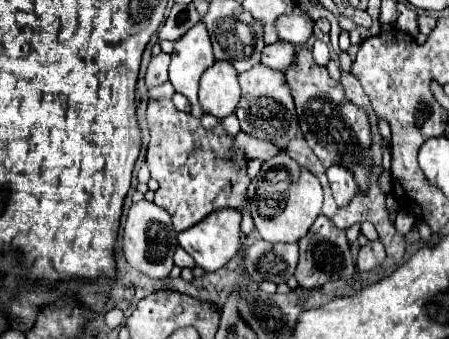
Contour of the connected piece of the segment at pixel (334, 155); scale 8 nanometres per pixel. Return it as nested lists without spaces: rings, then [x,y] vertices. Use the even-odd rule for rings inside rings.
[[[299,47],[295,53],[295,61],[285,71],[287,85],[291,89],[291,95],[295,99],[297,115],[299,115],[299,127],[305,135],[307,145],[311,151],[319,157],[323,167],[329,167],[331,163],[345,165],[353,175],[359,187],[367,187],[367,167],[369,167],[369,121],[367,115],[353,105],[345,93],[343,85],[333,81],[325,67],[319,67],[311,51],[307,47]]]

